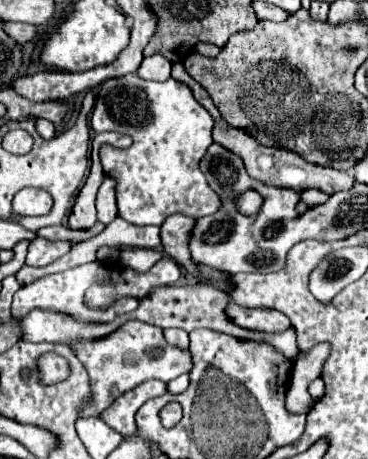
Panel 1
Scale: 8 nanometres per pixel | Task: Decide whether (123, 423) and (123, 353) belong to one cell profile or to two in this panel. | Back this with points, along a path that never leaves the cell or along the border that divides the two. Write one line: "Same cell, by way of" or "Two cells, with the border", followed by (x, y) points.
Two cells, with the border (101, 415), (123, 392), (134, 389), (134, 387), (137, 387), (144, 381), (157, 379), (159, 382), (166, 383)

